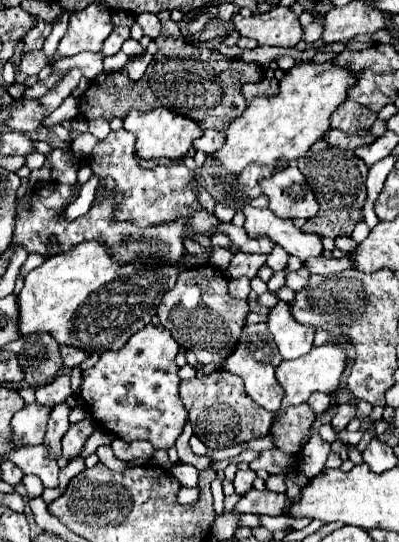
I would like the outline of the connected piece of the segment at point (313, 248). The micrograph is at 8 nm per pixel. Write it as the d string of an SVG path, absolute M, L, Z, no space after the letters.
M245 204L245 206L243 206L243 214L247 216L247 220L245 220L245 230L249 232L249 236L269 236L275 244L279 244L281 248L285 248L287 254L297 256L301 262L307 262L309 258L319 258L319 256L323 254L321 236L301 232L299 228L293 226L291 220L281 220L281 218L277 218L275 214L269 212L269 208L251 208L249 204Z

